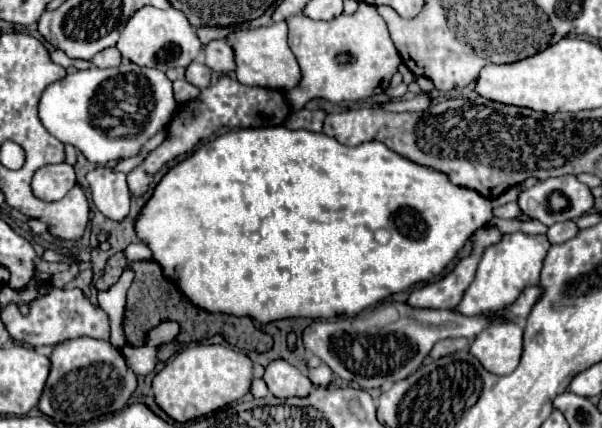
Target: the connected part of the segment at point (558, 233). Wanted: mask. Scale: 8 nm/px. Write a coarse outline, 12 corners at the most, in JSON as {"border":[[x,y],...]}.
{"border":[[574,221],[554,223],[546,237],[554,243],[576,237],[578,225]]}

